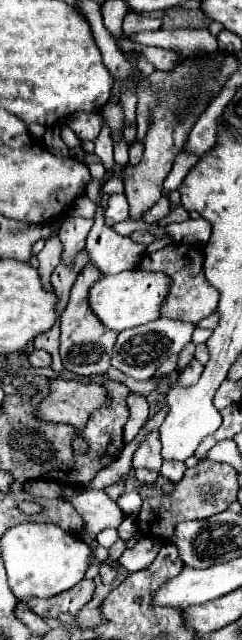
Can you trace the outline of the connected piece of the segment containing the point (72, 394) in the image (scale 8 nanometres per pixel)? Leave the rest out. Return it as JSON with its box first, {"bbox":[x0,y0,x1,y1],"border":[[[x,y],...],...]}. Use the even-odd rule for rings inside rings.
{"bbox":[39,379,109,455],"border":[[[51,379],[51,393],[47,399],[41,401],[39,405],[39,417],[45,421],[53,421],[53,423],[69,423],[77,429],[77,435],[73,437],[73,453],[75,455],[85,455],[89,451],[89,443],[81,437],[79,431],[85,429],[89,417],[99,411],[101,407],[105,407],[105,403],[109,403],[107,397],[107,389],[95,383],[79,383],[79,381],[63,381],[63,379]]]}

